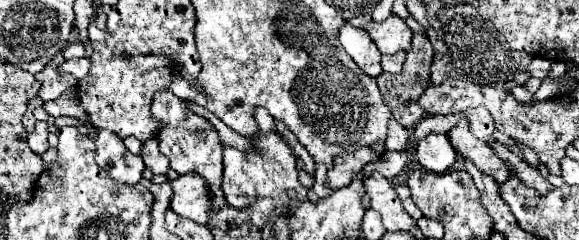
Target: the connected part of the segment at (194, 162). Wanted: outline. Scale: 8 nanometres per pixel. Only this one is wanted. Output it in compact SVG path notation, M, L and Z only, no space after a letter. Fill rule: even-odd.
M156 91L156 95L152 97L152 117L162 125L162 129L156 133L158 141L160 141L160 151L170 159L170 167L176 171L176 173L200 173L206 183L210 185L210 191L212 191L212 199L214 199L214 205L212 209L218 211L226 205L226 199L222 195L222 189L220 189L220 183L222 183L222 145L220 145L220 139L218 139L218 133L212 129L212 125L192 113L174 93L170 91Z

